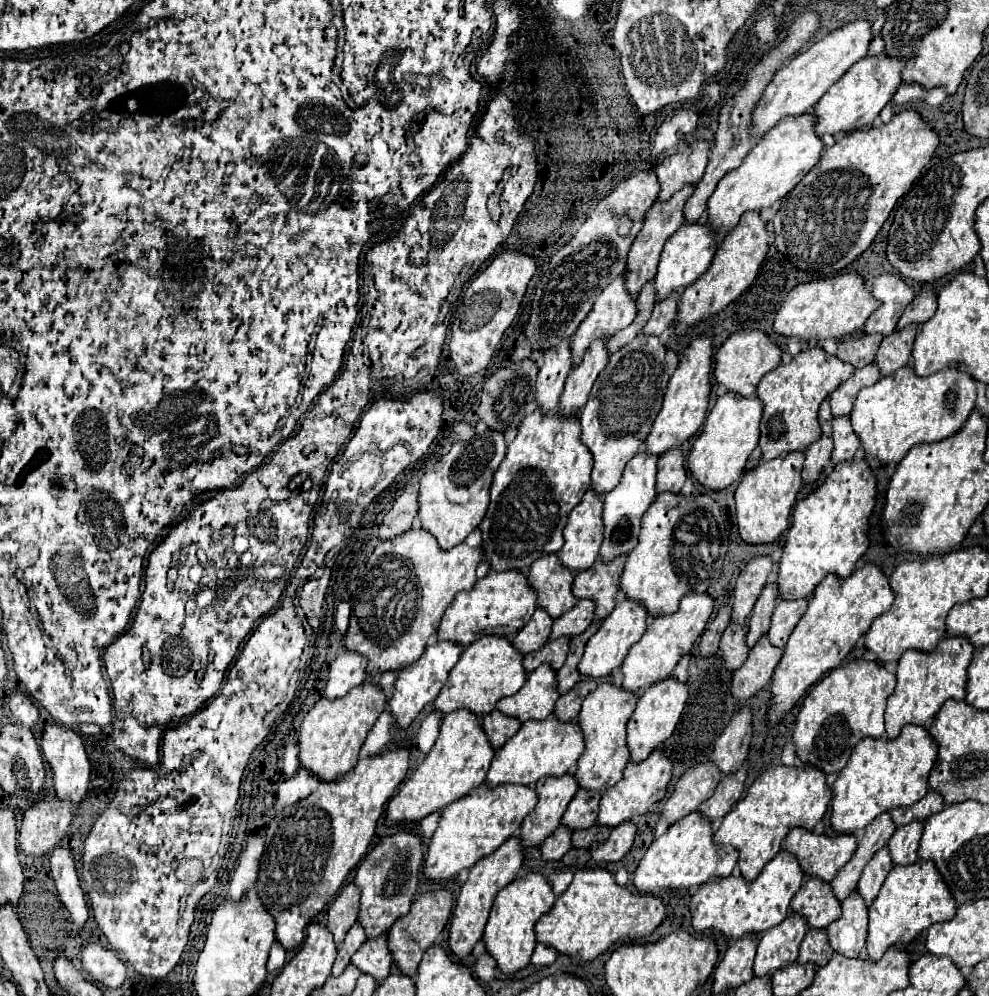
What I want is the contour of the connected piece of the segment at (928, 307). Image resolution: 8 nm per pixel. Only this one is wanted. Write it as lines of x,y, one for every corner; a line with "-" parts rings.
922,291
920,295
914,297
914,301
906,307
906,311
902,313
896,329
904,329
910,323
916,325
924,325
932,315
936,313
936,295
934,291

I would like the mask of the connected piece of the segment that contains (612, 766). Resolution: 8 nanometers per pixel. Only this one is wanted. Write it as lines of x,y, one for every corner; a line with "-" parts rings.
602,683
594,691
594,695
586,697
580,709
580,715
576,719
578,727
584,735
584,753
578,759
578,767
574,771
574,777
578,781
580,789
588,791
606,791
618,779
622,777
624,767
628,765
628,747
626,747
626,723
634,711
638,697
614,687
612,683

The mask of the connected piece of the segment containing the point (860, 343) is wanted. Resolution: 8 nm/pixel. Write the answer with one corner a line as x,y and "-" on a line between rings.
880,335
846,337
838,343
836,357
840,357
840,361
844,361
844,363
850,363
854,369
860,369
868,363
874,363
880,341
882,341

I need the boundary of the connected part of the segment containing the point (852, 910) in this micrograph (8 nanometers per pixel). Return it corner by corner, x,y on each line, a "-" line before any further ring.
852,893
842,903
842,917
828,925
830,947
844,957
858,957
866,943
868,907
858,893

